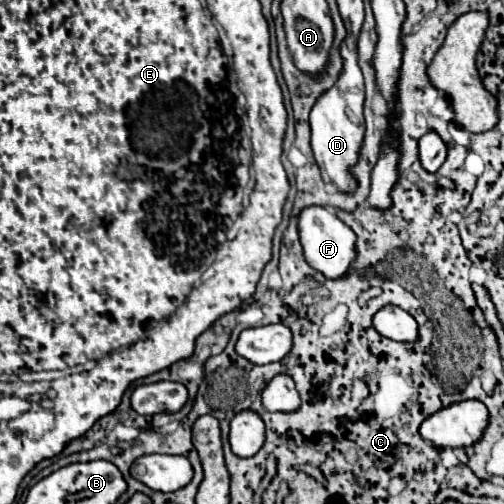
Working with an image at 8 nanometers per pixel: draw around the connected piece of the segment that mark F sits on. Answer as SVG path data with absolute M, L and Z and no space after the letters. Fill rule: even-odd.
M326 207L302 209L298 231L300 231L302 247L304 247L304 257L310 267L320 271L328 279L346 277L356 257L356 233L344 221L340 221L334 211L328 211Z

